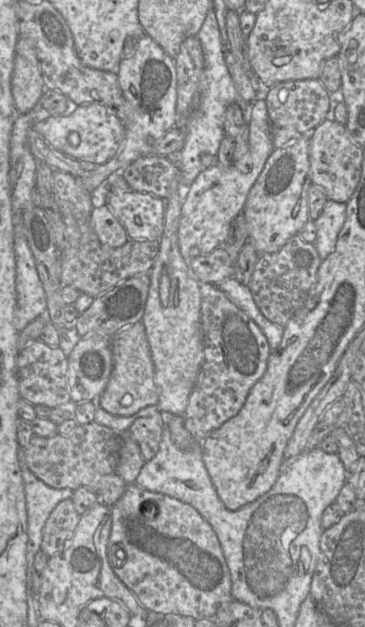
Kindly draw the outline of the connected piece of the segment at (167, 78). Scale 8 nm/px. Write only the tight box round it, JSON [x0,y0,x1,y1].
[77,35,178,192]

